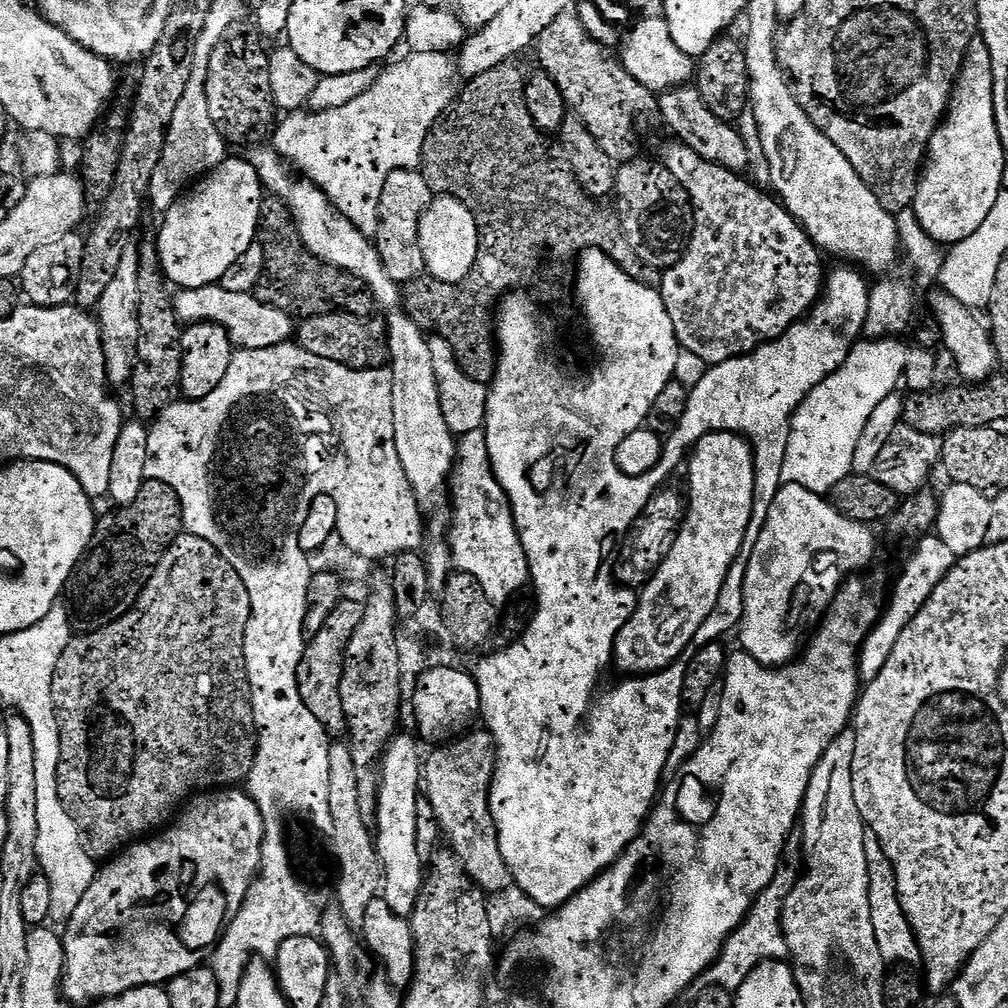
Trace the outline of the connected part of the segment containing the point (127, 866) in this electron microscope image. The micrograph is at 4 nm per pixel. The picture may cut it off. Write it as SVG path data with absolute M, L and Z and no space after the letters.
M233 786L231 788L212 790L207 794L197 795L195 799L179 813L179 816L171 826L165 827L159 834L153 835L151 839L149 839L153 839L149 844L136 842L131 846L125 847L119 854L113 855L111 859L105 863L109 864L106 865L105 868L103 865L103 867L97 871L90 890L86 890L86 895L82 897L82 902L78 902L78 910L74 910L74 914L69 918L66 925L68 936L66 932L66 935L63 937L64 979L62 981L62 991L64 998L69 1000L73 1006L88 1003L88 1005L91 1005L97 1000L109 1000L112 996L121 996L123 992L129 992L135 988L150 986L151 984L164 986L178 974L186 974L186 970L201 967L212 955L216 945L219 944L220 937L225 931L230 917L236 916L238 910L244 907L244 900L248 896L250 886L256 881L256 877L260 871L260 859L264 853L264 841L266 839L264 834L265 813L259 805L254 803L247 791Z

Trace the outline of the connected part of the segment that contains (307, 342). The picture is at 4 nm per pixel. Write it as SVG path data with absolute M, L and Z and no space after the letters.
M345 312L310 316L299 321L298 343L318 360L346 364L349 368L383 368L389 363L388 329L383 319L376 319Z

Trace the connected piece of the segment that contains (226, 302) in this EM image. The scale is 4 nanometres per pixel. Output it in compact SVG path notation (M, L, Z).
M219 284L186 288L174 296L176 317L185 325L221 324L237 349L266 350L270 346L289 343L294 336L294 320L282 310L274 310L253 293L233 294Z

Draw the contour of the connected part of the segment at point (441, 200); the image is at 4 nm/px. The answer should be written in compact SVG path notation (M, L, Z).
M437 195L422 214L418 236L427 275L442 282L462 282L478 258L478 226L474 214L458 198Z

